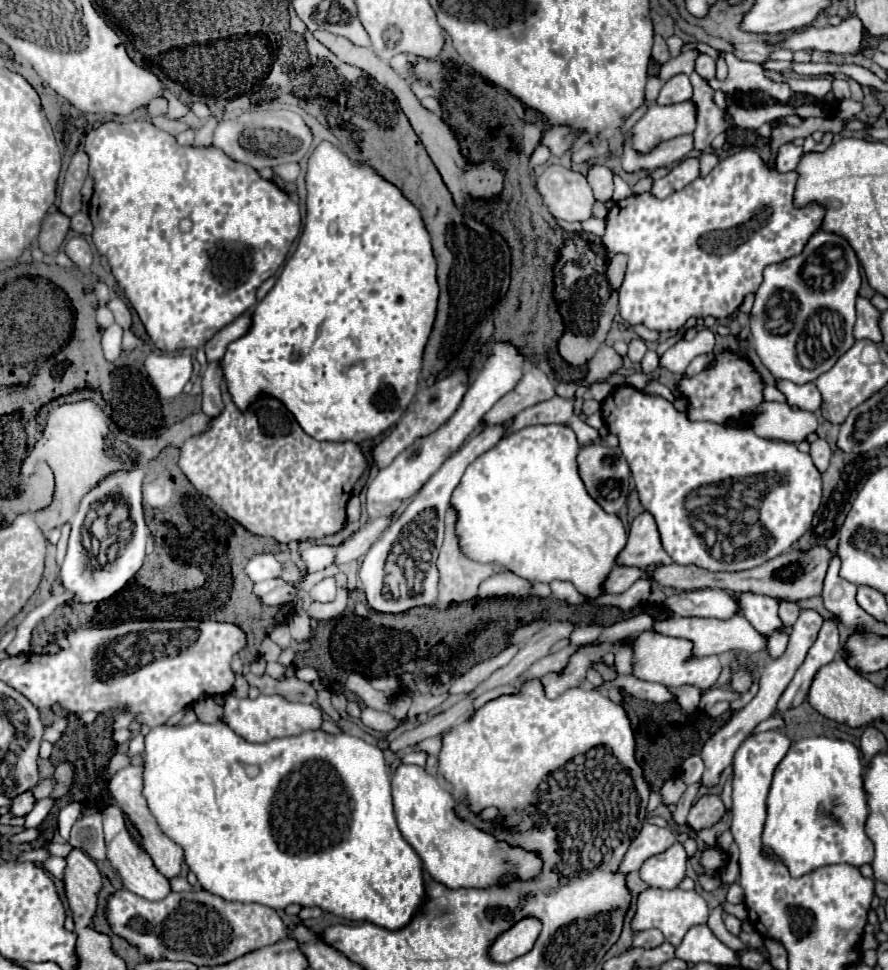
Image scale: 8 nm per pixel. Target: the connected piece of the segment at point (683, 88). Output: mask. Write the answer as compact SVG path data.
M677 74L673 78L669 78L657 98L657 104L677 104L677 102L685 102L691 100L693 96L693 88L691 84L687 84L687 76L685 74Z

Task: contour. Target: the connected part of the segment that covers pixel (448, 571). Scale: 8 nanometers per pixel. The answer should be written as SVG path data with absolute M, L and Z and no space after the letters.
M453 512L445 516L445 542L437 558L439 570L439 596L437 604L447 608L453 600L465 602L477 596L479 584L493 574L493 566L479 564L461 554L457 548L457 536L453 536Z

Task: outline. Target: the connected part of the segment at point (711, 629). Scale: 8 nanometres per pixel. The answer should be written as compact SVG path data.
M735 614L729 620L717 620L717 618L667 618L661 622L655 622L653 626L657 632L665 632L669 636L677 636L677 638L687 638L693 640L693 652L697 652L697 656L711 656L711 654L721 654L721 652L761 652L767 650L767 636L759 634L749 620L745 620L745 616Z

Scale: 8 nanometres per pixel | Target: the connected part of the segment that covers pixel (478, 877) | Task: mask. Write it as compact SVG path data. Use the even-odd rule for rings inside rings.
M401 764L391 774L395 818L403 838L419 854L425 872L433 880L441 880L447 888L485 888L493 880L509 880L509 876L533 876L537 872L537 856L513 852L505 844L493 844L493 836L477 832L473 824L461 824L453 816L453 798L449 790L431 776L425 768L415 764Z

